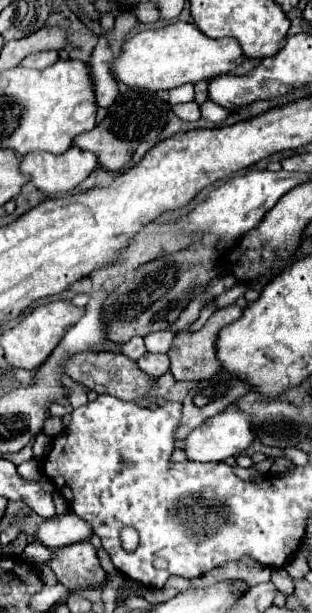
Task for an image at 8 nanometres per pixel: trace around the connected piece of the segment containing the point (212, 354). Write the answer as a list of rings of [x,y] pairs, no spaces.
[[[230,305],[226,309],[214,311],[212,317],[206,321],[206,325],[200,331],[196,331],[196,333],[176,333],[172,349],[168,351],[170,373],[174,375],[174,379],[176,381],[200,381],[200,379],[210,379],[212,375],[216,375],[222,369],[222,363],[216,357],[218,333],[220,333],[222,327],[234,323],[240,317],[242,317],[242,309],[238,305]]]

